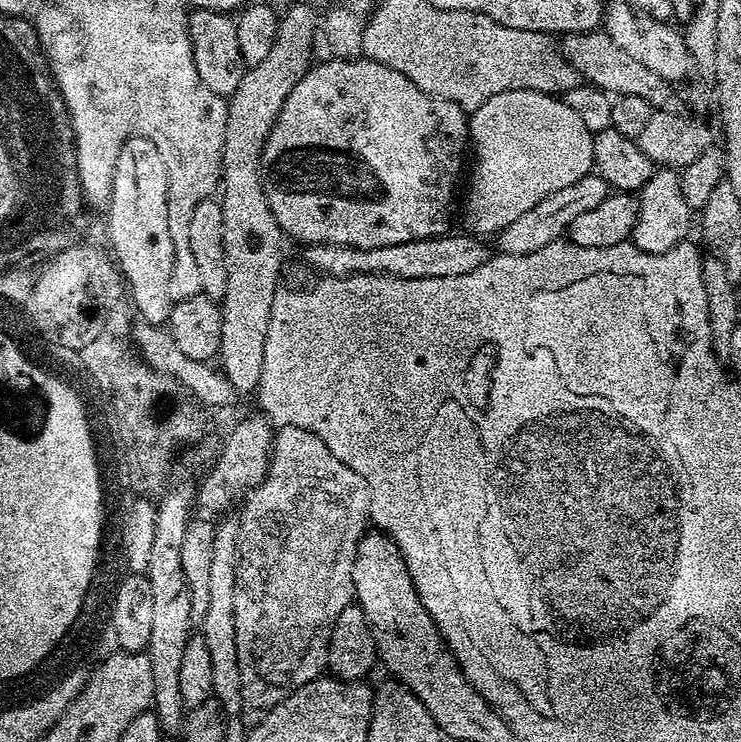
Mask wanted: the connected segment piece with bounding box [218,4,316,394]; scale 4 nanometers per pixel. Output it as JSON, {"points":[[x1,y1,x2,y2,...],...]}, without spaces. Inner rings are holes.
{"points":[[292,4,279,17,280,29,276,32,276,40,270,46,270,54,266,54,266,58,262,58,262,62,251,65,245,71,244,77,238,83,237,88,231,94,228,100,228,117,226,118,226,138,224,139,224,167,222,169,222,193,219,197,220,209,222,210,222,246,226,256,226,284,228,286,228,304,222,300,219,301,220,309,220,350,218,353,218,368,220,372,229,380,230,386,236,394,242,392,255,393,259,386,260,374,262,372,262,356,265,349,266,330,270,321,271,303,274,301,275,290,281,283,280,279,280,240,282,241,282,233,278,222,274,218,274,214,270,210,270,206,266,202,266,196,260,186,260,154,264,149,264,143,268,140,268,134,272,129,274,122,282,108,282,102,290,94,290,90,294,90,294,86,298,86,298,82,308,73,312,60,312,35,316,32,316,12,308,4]]}

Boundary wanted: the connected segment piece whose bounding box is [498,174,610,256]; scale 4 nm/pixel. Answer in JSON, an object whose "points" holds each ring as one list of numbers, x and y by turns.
{"points":[[589,174,570,186,562,186,562,190,554,190,554,194,546,194,538,206,526,210,522,218,510,222,498,233,499,251,506,256,525,256,534,250,542,250,547,244,561,239,568,227,578,218,578,214,586,214,586,210,594,210,594,206,602,203,610,195,608,184,601,176]]}

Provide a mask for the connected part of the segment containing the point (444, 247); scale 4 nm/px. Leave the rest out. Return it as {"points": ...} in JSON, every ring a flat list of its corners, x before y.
{"points":[[452,232,430,239,370,248,350,247,348,244,309,244,303,249,304,258,320,274,332,278,358,273,378,273,400,278,458,277,476,270,492,255,491,249,487,249,481,239,462,234]]}

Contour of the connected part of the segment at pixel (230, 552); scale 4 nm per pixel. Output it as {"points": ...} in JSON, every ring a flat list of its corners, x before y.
{"points":[[228,514,217,521,209,567,208,608,198,626,199,635,209,651,213,697,230,718,239,714,242,708,240,696,243,698,244,694,241,671,238,670,237,640,234,638,234,586,239,560,239,536,237,515]]}

